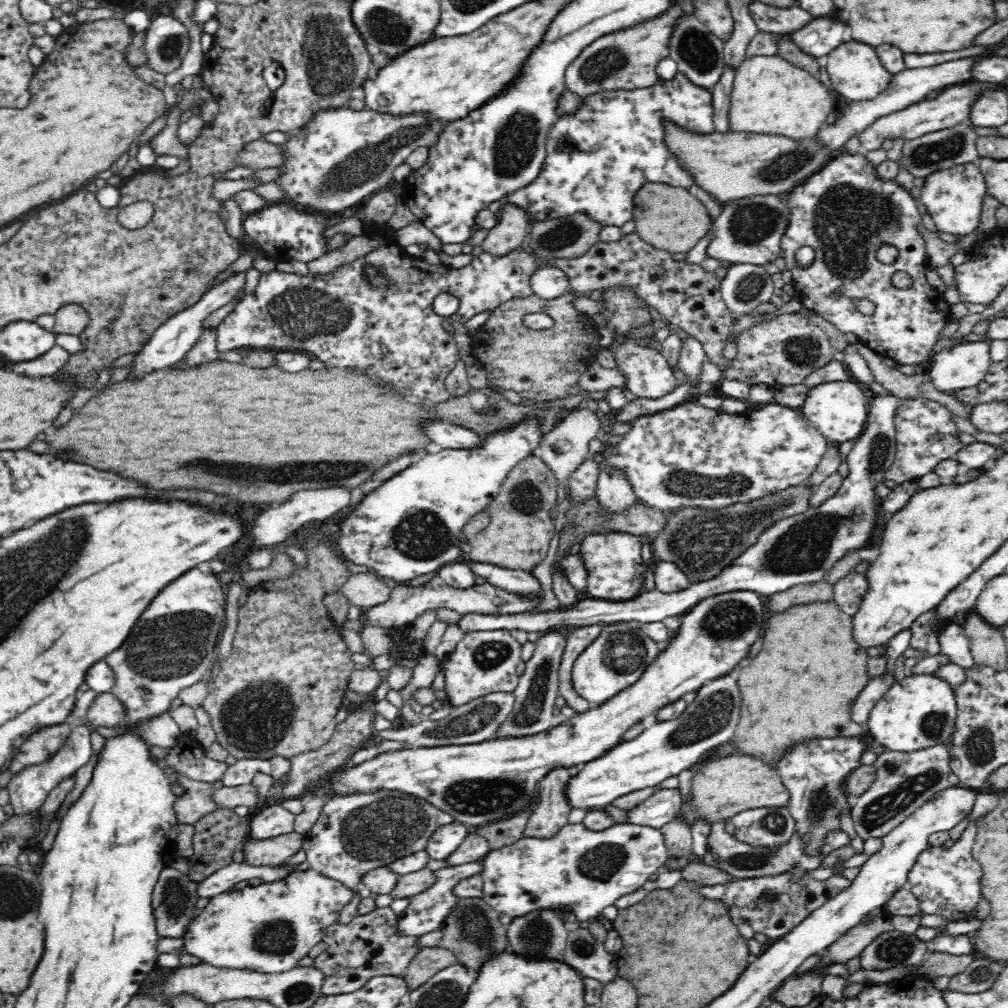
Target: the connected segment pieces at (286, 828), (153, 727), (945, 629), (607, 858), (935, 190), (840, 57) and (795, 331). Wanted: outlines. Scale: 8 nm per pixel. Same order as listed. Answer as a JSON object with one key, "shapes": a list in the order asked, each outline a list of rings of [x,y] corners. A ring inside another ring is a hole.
{"shapes":[[[[270,802],[269,805],[251,817],[249,826],[249,838],[251,840],[266,840],[288,834],[293,831],[294,815],[284,809],[278,802]]],[[[168,712],[145,720],[138,726],[142,737],[146,738],[151,745],[160,746],[160,748],[174,748],[181,736],[178,725]]],[[[955,620],[946,621],[937,631],[936,652],[945,656],[947,662],[962,668],[976,665],[971,655],[970,641],[964,633],[964,627]]],[[[584,823],[567,824],[553,837],[524,837],[512,844],[489,850],[481,858],[481,877],[483,878],[483,893],[481,897],[495,908],[499,914],[510,918],[522,918],[530,912],[546,910],[546,908],[570,908],[578,920],[603,916],[604,908],[616,902],[622,896],[634,892],[646,882],[650,874],[656,873],[660,866],[670,862],[670,849],[666,847],[661,829],[642,826],[634,823],[615,823],[606,830],[593,831]]],[[[974,162],[933,172],[924,178],[918,202],[922,212],[932,218],[937,230],[953,235],[969,235],[977,230],[986,196],[984,177]]],[[[853,40],[842,43],[838,48],[826,54],[822,62],[833,87],[843,96],[843,101],[858,102],[876,99],[880,92],[887,90],[888,83],[892,80],[893,74],[883,67],[875,48],[869,44],[862,44],[862,42]]],[[[784,313],[769,323],[758,323],[742,332],[734,358],[725,362],[721,378],[749,386],[766,384],[775,388],[801,384],[814,370],[832,361],[832,346],[818,325],[796,313]]]]}

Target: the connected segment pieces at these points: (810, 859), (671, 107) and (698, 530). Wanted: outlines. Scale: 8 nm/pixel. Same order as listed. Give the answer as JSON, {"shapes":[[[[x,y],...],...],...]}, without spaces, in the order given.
{"shapes":[[[[720,819],[713,823],[712,832],[710,832],[710,836],[708,836],[708,843],[712,846],[713,850],[715,850],[714,860],[718,860],[717,865],[719,868],[728,872],[728,874],[732,874],[732,876],[743,879],[779,875],[790,872],[790,870],[795,872],[796,868],[813,871],[816,870],[822,864],[822,861],[829,854],[832,854],[834,850],[840,850],[840,848],[851,844],[850,835],[838,827],[837,829],[827,830],[823,834],[821,845],[817,848],[817,853],[813,855],[810,855],[810,853],[806,851],[806,839],[804,839],[804,835],[798,830],[794,831],[787,841],[780,843],[778,846],[759,847],[730,837],[730,835],[726,833],[726,824],[728,824],[727,819]]],[[[678,71],[675,76],[670,80],[660,79],[658,83],[652,86],[628,90],[628,91],[602,91],[596,94],[586,96],[582,99],[582,104],[576,112],[570,112],[570,114],[563,114],[557,121],[550,134],[548,135],[547,153],[545,163],[541,165],[540,174],[537,176],[536,180],[532,181],[532,184],[528,184],[524,188],[520,188],[518,192],[510,194],[508,198],[504,198],[504,203],[514,203],[524,209],[528,209],[532,215],[534,215],[534,220],[545,221],[548,219],[555,219],[560,217],[565,217],[568,215],[574,215],[575,212],[586,213],[590,215],[592,219],[596,222],[600,222],[602,227],[605,226],[622,226],[626,224],[628,220],[633,220],[633,203],[636,191],[642,188],[646,183],[662,183],[669,184],[670,186],[690,189],[694,188],[693,178],[678,164],[675,156],[671,153],[666,152],[666,144],[663,141],[663,124],[666,122],[676,122],[682,127],[696,131],[701,135],[710,134],[711,132],[716,132],[716,125],[714,125],[714,100],[710,89],[704,88],[700,85],[694,84],[692,80],[688,79],[684,73]]],[[[807,482],[792,486],[780,492],[766,494],[760,499],[750,502],[737,502],[726,508],[701,508],[700,506],[682,506],[674,510],[664,511],[666,524],[662,530],[658,530],[656,537],[650,541],[653,545],[654,554],[658,560],[675,564],[686,576],[690,587],[694,584],[701,584],[715,580],[720,576],[724,568],[728,568],[732,562],[746,552],[752,544],[756,544],[761,533],[767,532],[773,525],[779,524],[782,520],[804,515],[811,508],[810,498],[815,494],[815,487],[809,486]]]]}

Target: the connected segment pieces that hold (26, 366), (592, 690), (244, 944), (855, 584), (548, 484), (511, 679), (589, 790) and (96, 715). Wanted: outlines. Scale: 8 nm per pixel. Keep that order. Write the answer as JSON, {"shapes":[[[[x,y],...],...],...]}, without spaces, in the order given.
{"shapes":[[[[54,345],[48,352],[37,356],[34,360],[15,362],[9,367],[10,372],[28,378],[44,378],[53,376],[67,364],[70,354],[59,345]]],[[[626,622],[603,624],[602,634],[580,653],[573,664],[573,687],[592,708],[598,708],[640,680],[648,665],[656,660],[656,647],[656,642],[646,636],[641,628],[630,628]]],[[[302,867],[284,878],[263,882],[209,899],[208,904],[190,919],[182,936],[184,953],[213,968],[239,969],[256,973],[275,974],[298,967],[298,962],[323,940],[325,929],[333,926],[341,910],[354,900],[356,892],[340,881],[328,878],[317,870]]],[[[855,572],[849,574],[844,580],[840,580],[833,587],[833,599],[840,607],[840,610],[853,617],[858,610],[860,604],[869,592],[869,583],[866,577]]],[[[539,454],[524,458],[509,474],[488,510],[488,526],[469,538],[464,560],[532,571],[548,552],[555,524],[549,518],[559,481]]],[[[506,629],[466,633],[442,664],[445,691],[451,698],[452,707],[494,692],[513,692],[519,683],[516,666],[523,658],[523,649],[525,647],[520,645]]],[[[718,677],[702,684],[695,700],[674,720],[661,721],[657,718],[640,735],[632,740],[622,741],[602,756],[580,767],[577,774],[571,776],[565,786],[565,799],[574,810],[591,811],[594,808],[610,806],[614,800],[648,787],[656,787],[666,778],[679,775],[682,770],[698,762],[706,752],[728,742],[736,733],[741,711],[741,692],[736,679]]],[[[98,693],[87,708],[88,721],[94,726],[117,728],[124,720],[123,706],[112,694]]]]}

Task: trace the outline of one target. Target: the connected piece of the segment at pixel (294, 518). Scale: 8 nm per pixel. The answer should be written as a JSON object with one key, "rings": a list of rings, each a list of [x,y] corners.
{"rings":[[[332,486],[332,488],[320,488],[320,490],[302,490],[283,503],[276,504],[272,508],[268,508],[266,512],[262,512],[256,520],[253,536],[255,538],[255,547],[278,546],[280,542],[288,538],[293,532],[299,532],[302,528],[322,523],[330,519],[334,514],[341,512],[343,508],[350,506],[352,502],[351,488],[346,486]]]}

